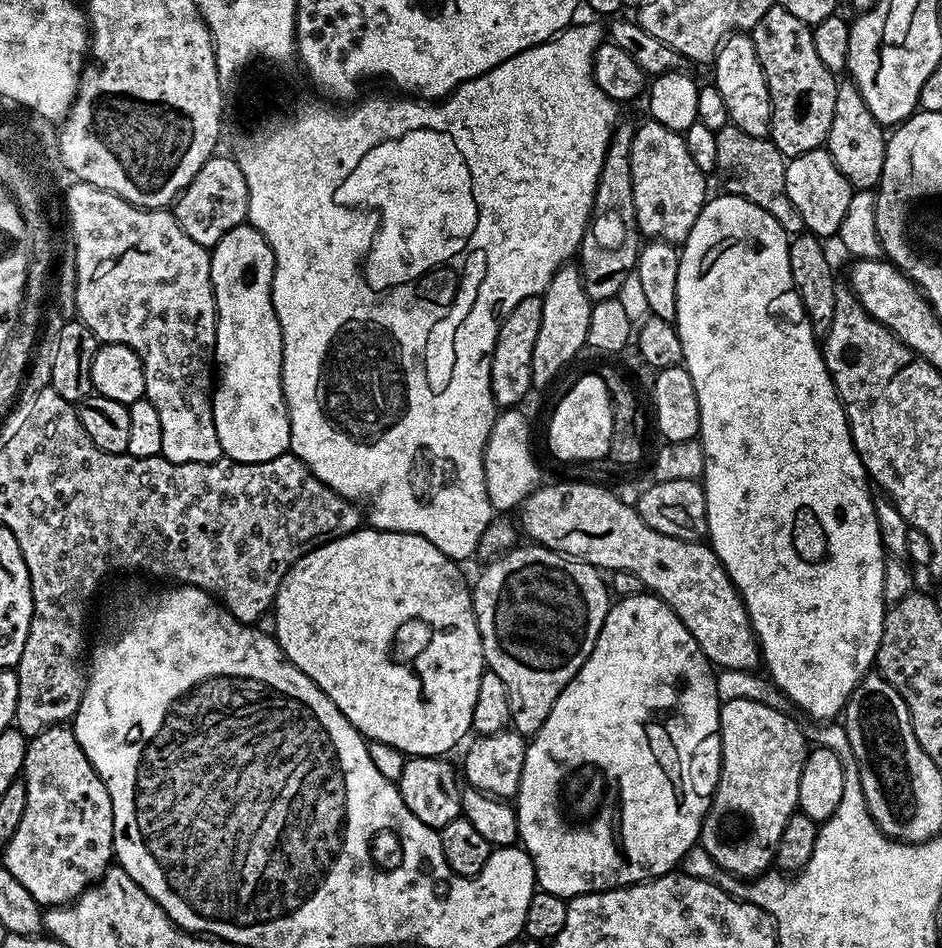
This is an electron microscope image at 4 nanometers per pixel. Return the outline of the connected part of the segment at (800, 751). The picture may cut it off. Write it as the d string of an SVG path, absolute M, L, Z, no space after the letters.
M746 698L720 705L720 781L704 814L698 844L732 876L755 878L769 871L782 830L798 810L798 782L810 748L804 745L803 730L788 715Z

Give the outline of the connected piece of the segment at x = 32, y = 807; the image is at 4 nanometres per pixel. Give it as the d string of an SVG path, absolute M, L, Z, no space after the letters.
M49 726L29 739L22 773L23 784L24 813L14 834L3 845L3 867L8 868L10 874L26 886L26 890L30 890L30 898L37 900L41 906L70 904L92 887L113 863L114 822L110 794L68 726Z

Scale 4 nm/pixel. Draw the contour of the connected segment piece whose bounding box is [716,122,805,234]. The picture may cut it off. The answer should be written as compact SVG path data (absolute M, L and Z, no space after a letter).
M728 123L725 128L716 132L718 154L716 155L716 172L724 179L725 193L741 196L754 206L766 210L789 234L799 234L805 231L802 214L794 210L794 202L790 202L790 194L786 194L786 158L774 146L768 136L754 138L746 134L746 130L738 130L734 123Z

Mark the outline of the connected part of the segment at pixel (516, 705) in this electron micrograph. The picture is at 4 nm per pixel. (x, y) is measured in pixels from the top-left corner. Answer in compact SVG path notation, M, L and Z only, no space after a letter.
M517 546L483 565L471 589L472 609L482 638L487 671L498 674L506 685L510 702L510 724L525 738L531 738L546 722L558 694L572 681L574 674L590 658L594 642L610 607L610 588L599 571L583 560L573 560L549 548Z

